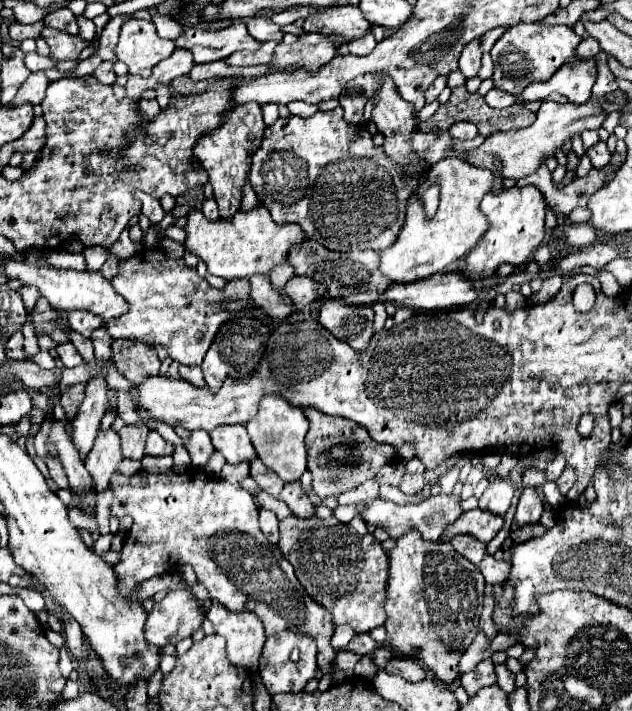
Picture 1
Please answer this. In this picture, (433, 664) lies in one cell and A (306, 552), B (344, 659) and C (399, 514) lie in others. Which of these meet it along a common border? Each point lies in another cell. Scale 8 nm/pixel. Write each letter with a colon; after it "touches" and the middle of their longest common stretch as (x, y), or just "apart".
A: touches (384, 587)
B: apart
C: touches (419, 533)

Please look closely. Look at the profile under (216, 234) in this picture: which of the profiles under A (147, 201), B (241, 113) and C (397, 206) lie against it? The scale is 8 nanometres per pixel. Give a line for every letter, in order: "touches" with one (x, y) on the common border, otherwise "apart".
A: apart
B: touches (232, 215)
C: touches (284, 223)

